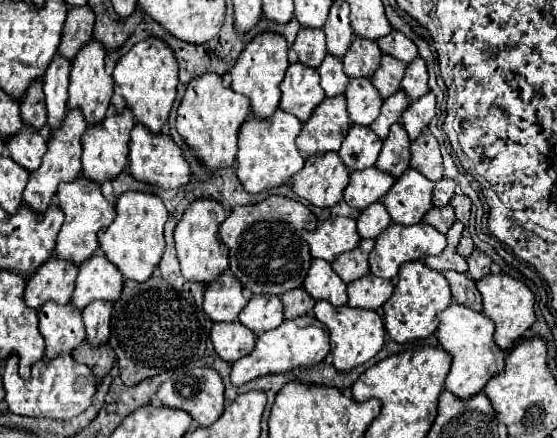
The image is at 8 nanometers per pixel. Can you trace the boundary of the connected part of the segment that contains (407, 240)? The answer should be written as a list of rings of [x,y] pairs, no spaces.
[[[390,224],[374,244],[374,250],[370,252],[370,272],[380,276],[380,278],[396,278],[398,268],[402,262],[410,260],[422,260],[430,254],[440,254],[446,248],[446,236],[438,234],[438,230],[430,228],[430,224],[412,224],[412,226],[402,226],[402,224]]]

